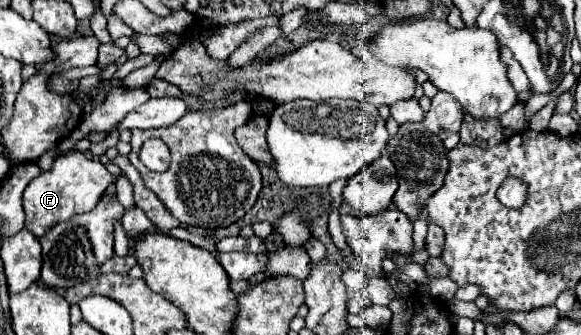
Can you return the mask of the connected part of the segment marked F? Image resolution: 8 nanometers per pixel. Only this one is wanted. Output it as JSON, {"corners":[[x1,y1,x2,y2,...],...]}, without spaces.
{"corners":[[72,150,66,156,58,156,52,168,34,178,34,182,24,190,24,212,26,212,24,228,38,238,44,236,44,232,56,226,58,222,70,220,74,214,92,210,98,198,108,188,108,184,114,180,116,178,104,168,100,160,86,158,78,150]]}

